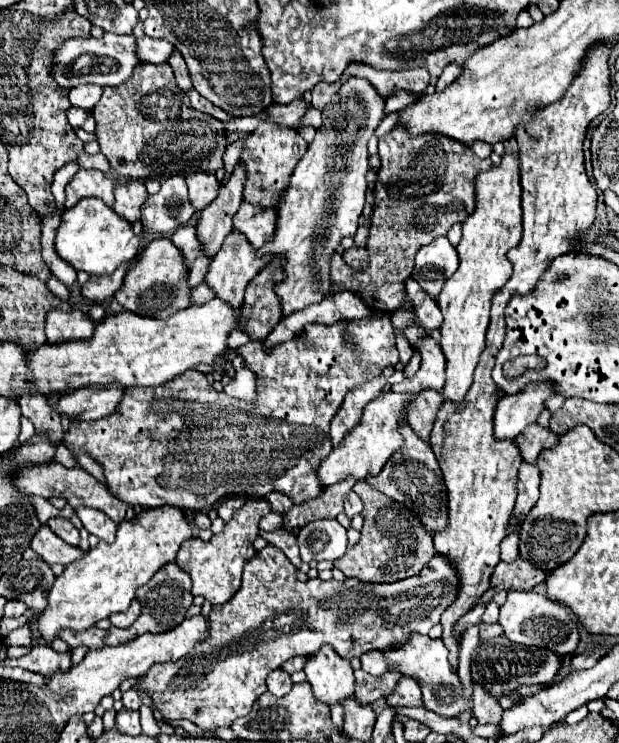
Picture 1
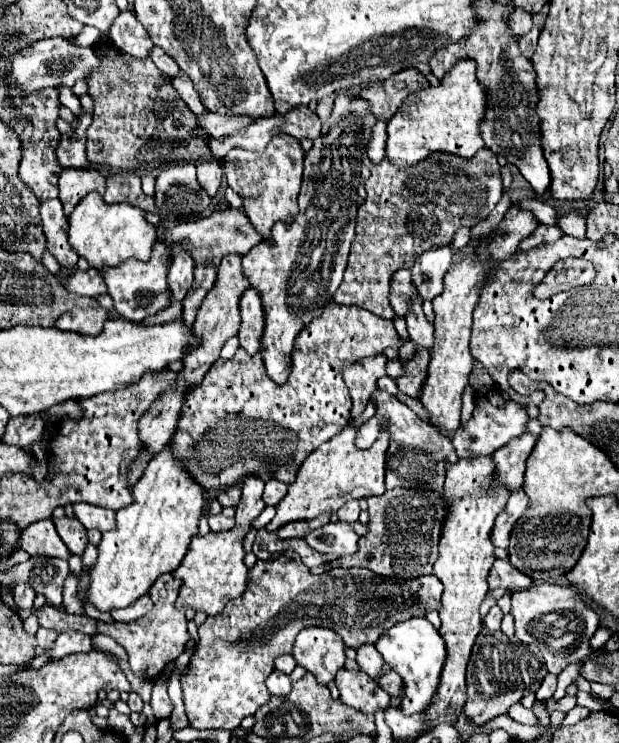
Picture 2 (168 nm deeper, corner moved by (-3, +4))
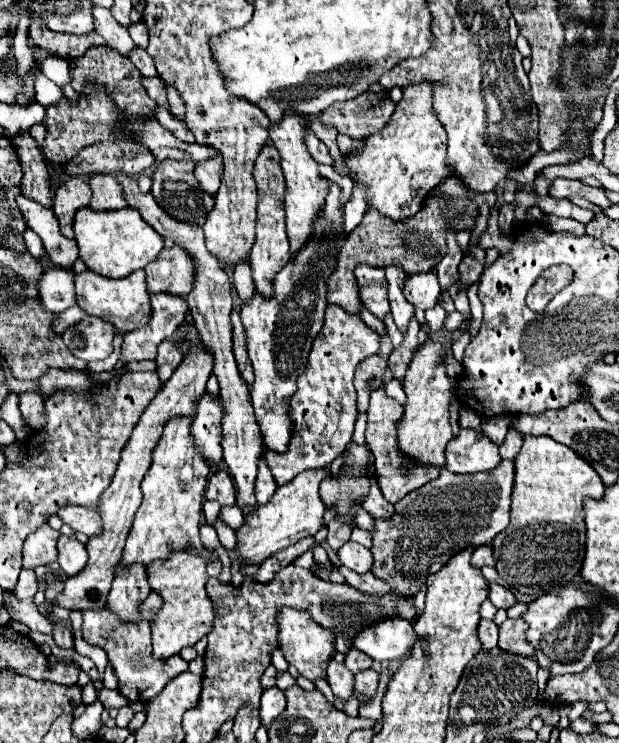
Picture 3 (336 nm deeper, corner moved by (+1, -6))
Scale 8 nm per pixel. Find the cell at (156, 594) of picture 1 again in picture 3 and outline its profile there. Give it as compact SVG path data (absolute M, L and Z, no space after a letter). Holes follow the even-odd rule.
M151 592L141 602L141 620L137 620L133 624L125 624L125 620L117 620L117 616L113 616L111 612L105 612L105 614L99 614L99 618L97 618L97 622L101 622L101 624L97 624L97 626L87 624L85 628L81 628L85 642L99 646L107 652L107 658L113 664L115 676L119 680L119 692L131 702L147 702L147 700L155 698L167 686L167 682L173 680L173 676L187 672L187 662L181 656L171 656L167 660L153 660L149 620L157 614L159 608L161 608L161 596Z

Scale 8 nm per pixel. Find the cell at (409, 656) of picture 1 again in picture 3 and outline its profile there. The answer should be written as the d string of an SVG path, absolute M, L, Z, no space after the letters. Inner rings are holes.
M393 616L393 620L377 620L377 624L371 624L365 628L365 632L357 632L351 642L357 650L369 654L373 660L383 662L403 660L417 640L419 638L413 630L413 624Z

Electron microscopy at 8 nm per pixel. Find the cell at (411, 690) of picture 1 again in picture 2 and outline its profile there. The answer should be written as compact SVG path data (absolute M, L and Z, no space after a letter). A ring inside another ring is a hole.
M393 670L381 674L381 678L379 678L379 686L381 686L391 698L399 698L399 696L403 694L403 688L405 688L403 682L401 682L401 678L397 678L397 674L395 674Z

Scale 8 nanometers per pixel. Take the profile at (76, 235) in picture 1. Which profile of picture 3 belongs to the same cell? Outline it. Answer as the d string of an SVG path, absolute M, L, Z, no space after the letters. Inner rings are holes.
M81 208L75 216L75 242L79 246L79 258L89 270L107 278L125 278L135 270L145 268L163 250L163 238L141 220L139 212L133 208L97 212L91 208Z

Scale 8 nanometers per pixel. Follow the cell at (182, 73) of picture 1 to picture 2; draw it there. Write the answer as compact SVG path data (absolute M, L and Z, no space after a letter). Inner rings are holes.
M155 46L153 54L149 54L149 56L151 56L151 60L155 62L155 66L157 66L165 76L173 78L173 76L177 76L177 74L181 72L181 68L177 66L177 62L175 62L171 56L167 56L159 46Z

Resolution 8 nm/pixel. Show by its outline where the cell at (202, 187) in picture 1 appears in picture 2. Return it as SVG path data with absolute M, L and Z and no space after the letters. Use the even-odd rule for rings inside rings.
M209 160L209 162L201 162L197 166L197 180L201 184L201 188L205 188L205 192L213 198L219 190L223 178L223 166L219 164L219 160Z

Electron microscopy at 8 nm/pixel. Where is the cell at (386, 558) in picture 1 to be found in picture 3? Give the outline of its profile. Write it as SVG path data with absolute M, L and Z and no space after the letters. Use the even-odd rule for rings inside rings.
M503 460L495 470L479 472L479 474L453 474L449 470L441 472L437 480L427 482L415 492L407 494L403 500L395 504L397 514L389 520L375 520L373 534L373 574L385 580L391 588L407 594L415 594L425 578L433 572L439 572L449 556L461 552L465 548L479 548L491 544L491 540L507 528L509 524L509 508L511 508L511 490L513 490L513 460Z

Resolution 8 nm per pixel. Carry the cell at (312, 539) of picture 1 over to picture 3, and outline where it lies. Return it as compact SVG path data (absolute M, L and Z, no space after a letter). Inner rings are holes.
M347 542L345 546L341 546L341 550L337 552L337 556L339 556L339 560L347 566L347 568L351 568L353 572L357 572L357 574L367 574L367 572L371 572L371 566L373 566L373 556L371 556L371 552L365 548L365 546L361 546L361 544L357 544L357 542Z

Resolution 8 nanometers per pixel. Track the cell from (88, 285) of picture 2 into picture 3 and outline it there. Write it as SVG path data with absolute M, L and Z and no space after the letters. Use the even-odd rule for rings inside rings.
M47 268L39 280L41 304L47 312L63 312L75 306L77 296L73 288L73 272L65 268Z

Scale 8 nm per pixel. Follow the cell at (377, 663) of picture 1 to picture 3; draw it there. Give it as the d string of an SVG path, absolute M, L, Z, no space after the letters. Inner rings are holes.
M351 648L345 656L345 666L357 674L361 670L369 670L373 666L373 660L369 660L369 656L365 656L365 652L357 652L357 648Z

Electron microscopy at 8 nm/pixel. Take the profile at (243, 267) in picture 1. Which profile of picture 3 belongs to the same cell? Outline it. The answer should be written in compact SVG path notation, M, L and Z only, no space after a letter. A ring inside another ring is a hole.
M199 346L199 350L193 350L173 372L173 376L167 380L167 384L161 388L161 392L153 398L153 402L147 406L147 410L141 414L137 426L133 428L133 434L127 442L127 446L121 452L121 460L115 472L115 478L111 480L109 488L101 494L101 520L103 520L103 530L97 536L91 536L87 542L87 552L89 552L89 562L87 566L77 574L67 578L65 582L65 592L61 592L61 596L57 596L57 600L51 606L61 606L67 610L99 610L105 606L113 576L115 576L115 566L121 560L121 552L125 546L125 538L129 534L133 516L141 504L141 480L145 476L145 472L151 466L151 452L155 448L155 444L159 442L163 428L167 424L167 420L171 420L171 416L187 416L193 414L197 410L197 402L205 392L205 384L211 376L213 370L213 360L211 354L205 352L203 346Z

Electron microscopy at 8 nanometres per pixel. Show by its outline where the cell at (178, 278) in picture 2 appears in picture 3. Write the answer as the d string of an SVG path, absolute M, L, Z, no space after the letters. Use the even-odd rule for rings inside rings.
M153 294L151 318L143 328L123 334L119 362L127 366L129 362L155 360L159 344L173 336L177 326L185 320L185 312L187 312L185 298L169 294Z

